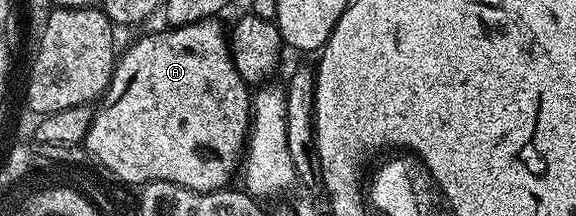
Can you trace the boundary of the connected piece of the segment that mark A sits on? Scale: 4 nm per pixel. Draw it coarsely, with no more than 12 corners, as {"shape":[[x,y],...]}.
{"shape":[[220,18],[120,52],[83,144],[125,183],[220,191],[251,87]]}

